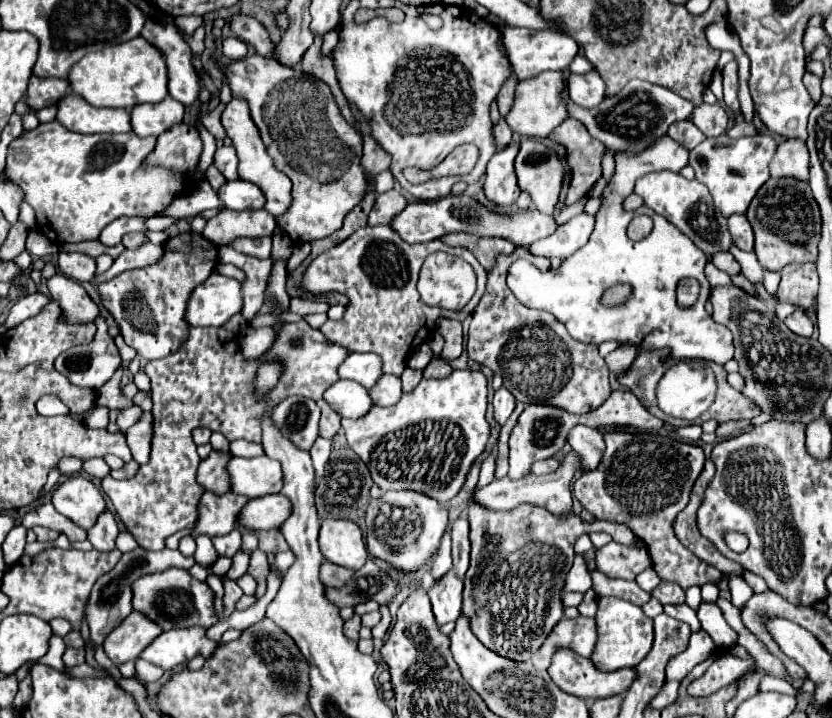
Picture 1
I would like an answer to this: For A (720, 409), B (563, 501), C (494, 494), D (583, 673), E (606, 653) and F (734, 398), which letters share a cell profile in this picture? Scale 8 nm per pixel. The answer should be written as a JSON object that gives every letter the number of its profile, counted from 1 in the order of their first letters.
{"A":1,"B":2,"C":2,"D":3,"E":4,"F":1}

